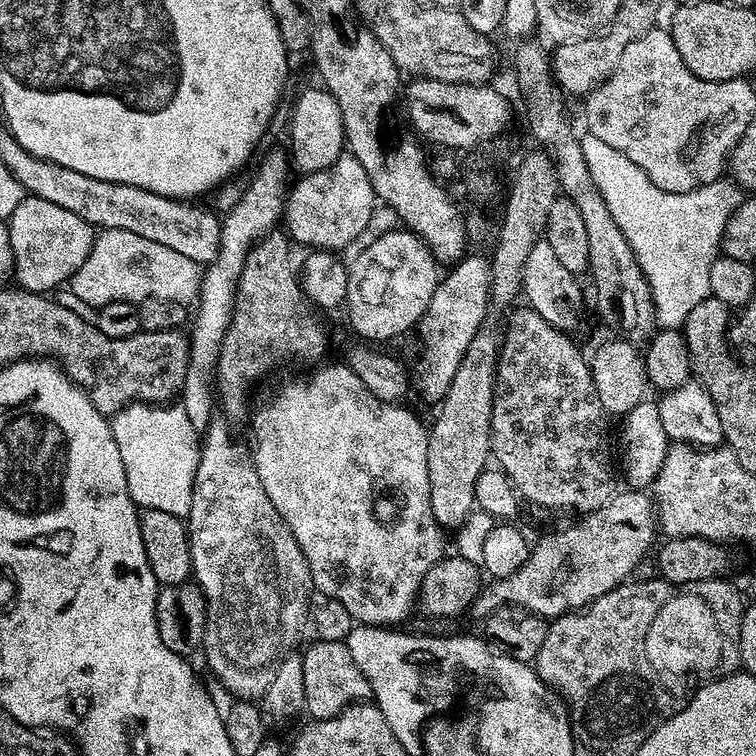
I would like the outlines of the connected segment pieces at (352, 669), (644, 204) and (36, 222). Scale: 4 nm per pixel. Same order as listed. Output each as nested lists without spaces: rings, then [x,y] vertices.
[[[316,640],[302,652],[303,685],[305,687],[304,712],[312,720],[334,718],[352,704],[367,701],[372,694],[370,682],[358,670],[347,643],[340,640]]]
[[[591,134],[579,139],[594,186],[605,199],[653,292],[657,325],[661,329],[679,329],[690,310],[710,295],[710,266],[721,251],[726,222],[746,198],[745,193],[731,178],[682,194],[667,192],[654,186],[643,170],[634,166],[626,154],[618,154],[614,146]]]
[[[25,195],[24,200],[6,223],[12,246],[14,280],[25,292],[48,294],[51,293],[51,288],[56,288],[59,284],[67,285],[72,275],[82,266],[82,262],[86,262],[92,249],[94,229],[91,224],[78,218],[78,214],[70,214],[70,210],[62,210],[62,206],[54,206],[54,202],[46,202],[37,196]]]

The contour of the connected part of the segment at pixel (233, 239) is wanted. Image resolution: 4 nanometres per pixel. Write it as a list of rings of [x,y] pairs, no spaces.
[[[280,148],[272,149],[260,162],[260,166],[251,180],[250,184],[246,184],[243,189],[242,196],[236,205],[225,213],[221,219],[221,236],[217,250],[216,259],[211,261],[203,271],[200,279],[200,294],[196,299],[197,312],[194,312],[194,320],[196,316],[196,325],[190,329],[190,358],[189,368],[187,370],[186,379],[180,395],[181,407],[186,410],[187,418],[190,419],[190,424],[197,428],[205,428],[215,413],[216,407],[216,368],[218,358],[220,357],[220,344],[224,341],[225,330],[229,328],[232,321],[233,306],[236,304],[236,290],[238,282],[241,278],[241,272],[245,268],[246,258],[249,256],[253,246],[266,235],[273,231],[281,221],[284,212],[284,206],[287,201],[288,185],[288,170],[290,171],[290,158],[287,151]]]

